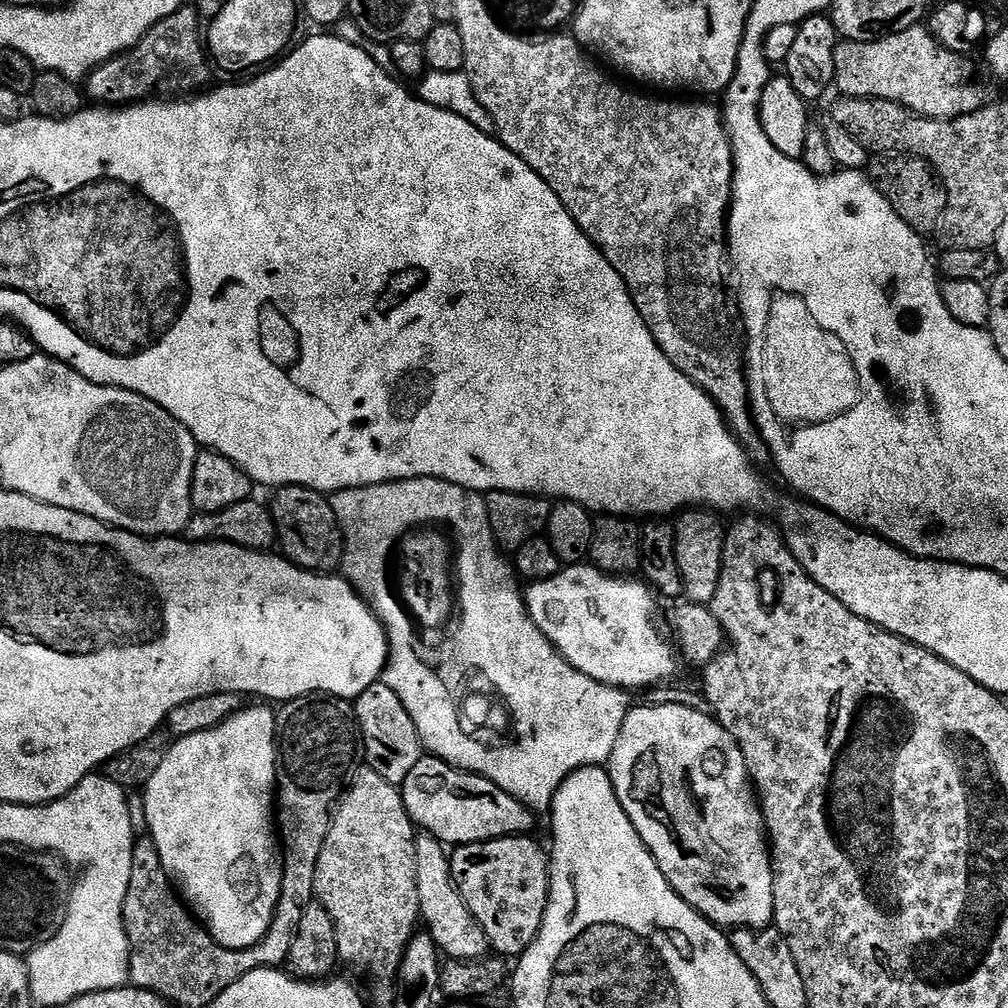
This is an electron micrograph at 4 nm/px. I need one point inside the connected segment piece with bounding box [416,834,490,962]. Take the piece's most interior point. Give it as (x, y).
(458, 935)

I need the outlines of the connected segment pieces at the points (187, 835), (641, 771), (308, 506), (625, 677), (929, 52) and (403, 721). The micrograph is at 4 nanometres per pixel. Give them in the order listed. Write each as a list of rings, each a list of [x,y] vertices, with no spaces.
[[[256,702],[253,704],[256,704],[253,708],[251,706],[241,708],[226,722],[222,722],[210,730],[202,730],[202,734],[179,737],[173,743],[176,745],[173,748],[171,745],[165,751],[162,766],[158,766],[158,770],[154,770],[154,778],[150,778],[148,787],[142,792],[144,816],[148,819],[147,835],[158,846],[158,854],[162,858],[162,866],[166,870],[169,880],[172,881],[175,891],[190,905],[191,911],[198,914],[200,923],[207,927],[209,934],[214,937],[217,945],[221,948],[249,948],[257,944],[270,930],[282,890],[284,866],[282,852],[278,847],[278,828],[274,823],[274,793],[277,791],[276,765],[278,763],[277,713],[271,712],[268,708],[263,708],[263,706],[268,707],[263,703]]]
[[[639,706],[633,707],[628,713],[626,722],[618,734],[618,742],[614,742],[612,756],[606,765],[606,771],[612,780],[616,797],[626,810],[634,830],[642,838],[642,842],[650,850],[650,854],[658,862],[662,874],[670,882],[670,886],[688,903],[698,910],[710,923],[724,930],[737,928],[767,928],[774,920],[774,890],[772,889],[772,858],[770,855],[770,840],[764,826],[764,813],[760,810],[760,801],[754,791],[754,785],[748,778],[748,767],[744,765],[742,750],[736,745],[736,740],[708,712],[698,709],[686,710],[686,706]]]
[[[297,484],[281,487],[277,492],[280,493],[270,500],[270,507],[276,523],[278,548],[284,559],[305,572],[335,573],[342,564],[342,537],[331,499],[325,493]]]
[[[591,563],[565,567],[554,578],[537,580],[526,588],[528,613],[542,634],[560,651],[560,655],[582,674],[611,688],[648,690],[663,685],[676,672],[678,652],[652,619],[656,616],[654,593],[647,583],[636,578],[617,578],[600,571]]]
[[[924,26],[902,30],[898,34],[890,34],[886,38],[865,44],[840,42],[837,43],[834,54],[834,88],[844,98],[863,96],[874,100],[889,100],[927,120],[953,120],[955,116],[977,112],[986,103],[983,90],[968,84],[968,68],[958,53],[959,51],[942,47]]]
[[[383,682],[370,685],[354,701],[356,722],[362,737],[362,756],[367,767],[373,768],[386,782],[403,785],[406,774],[418,766],[418,762],[426,755],[424,743],[420,740],[418,730],[414,726],[414,718],[402,706],[402,698],[390,690]]]

